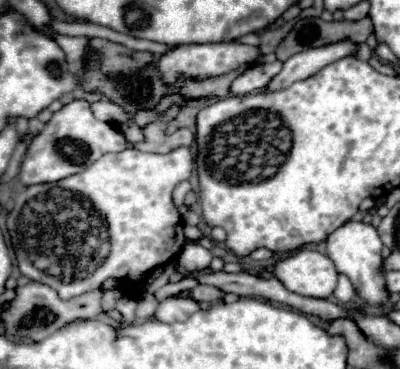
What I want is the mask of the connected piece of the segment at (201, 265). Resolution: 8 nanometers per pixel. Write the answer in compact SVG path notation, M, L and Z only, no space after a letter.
M186 244L178 254L178 264L188 272L204 270L210 266L210 262L212 262L210 250L202 248L200 244Z

